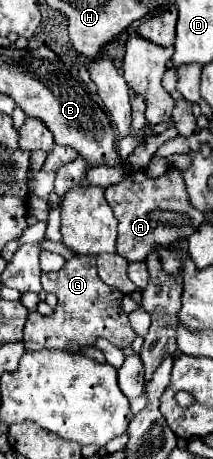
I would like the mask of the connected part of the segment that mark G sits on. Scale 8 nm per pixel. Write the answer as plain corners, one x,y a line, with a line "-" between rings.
74,255
60,271
44,273
42,287
58,297
58,305
52,315
40,315
38,311
28,313
24,323
26,349
66,349
80,353
82,347
92,347
98,339
106,339
118,349
126,349
134,341
136,335
128,323
128,315
124,315
120,307
122,293
100,281
94,257

